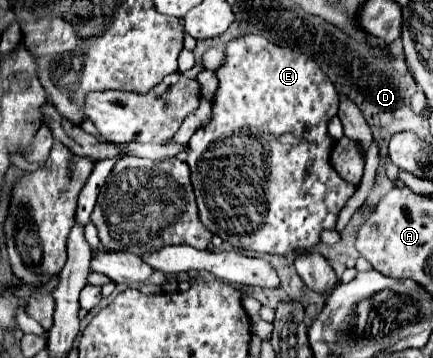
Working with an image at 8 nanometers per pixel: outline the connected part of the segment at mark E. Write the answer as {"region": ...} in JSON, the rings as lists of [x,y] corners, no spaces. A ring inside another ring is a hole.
{"region":[[[253,33],[227,43],[225,61],[215,69],[215,75],[217,91],[213,95],[211,119],[193,133],[187,157],[201,223],[235,249],[271,255],[313,251],[321,241],[321,231],[335,229],[339,211],[357,191],[355,185],[341,179],[329,161],[335,139],[329,135],[327,123],[337,115],[339,107],[333,83],[299,49],[277,45]],[[281,133],[295,133],[303,139],[297,145],[287,145],[279,141]]]}

